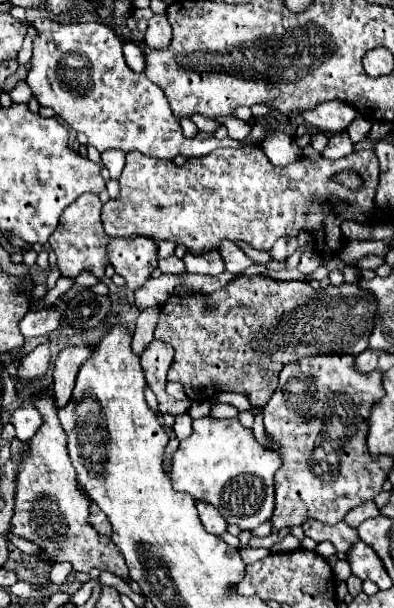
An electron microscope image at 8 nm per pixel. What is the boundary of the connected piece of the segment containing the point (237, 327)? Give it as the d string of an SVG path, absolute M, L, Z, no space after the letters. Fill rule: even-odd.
M252 275L252 277L236 277L224 289L214 291L210 295L200 295L200 293L198 295L190 295L190 293L172 295L170 301L160 311L160 319L158 319L158 325L156 325L156 339L164 341L164 343L170 343L174 347L174 363L172 363L172 367L168 371L168 381L182 383L188 399L204 401L204 399L210 399L218 391L236 391L236 393L242 393L242 395L248 397L252 409L260 409L274 395L274 391L278 387L278 375L280 375L284 365L300 361L302 357L308 357L308 355L332 355L332 353L338 353L338 355L340 353L344 353L344 355L358 355L358 353L362 353L368 347L368 337L372 333L374 313L376 313L374 297L370 293L366 293L364 289L360 289L358 285L348 285L348 283L344 283L342 287L328 285L326 291L322 291L322 289L314 291L308 281L290 281L290 283L286 283L286 281L276 281L276 279L262 277L262 275ZM206 303L210 303L212 309L208 309Z

